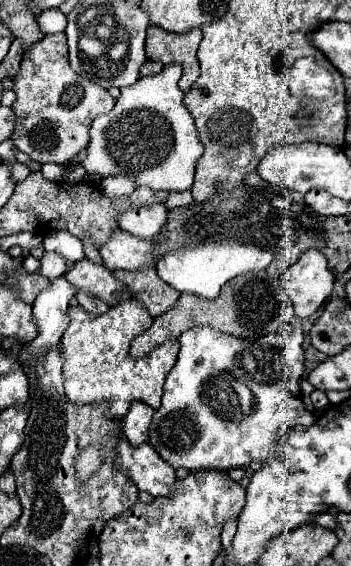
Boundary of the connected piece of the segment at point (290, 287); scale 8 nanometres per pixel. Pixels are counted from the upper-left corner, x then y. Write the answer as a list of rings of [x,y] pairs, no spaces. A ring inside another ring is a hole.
[[[311,248],[303,252],[297,264],[283,272],[279,282],[295,308],[295,316],[309,318],[331,296],[335,274],[327,268],[325,256],[319,256],[319,250]]]

